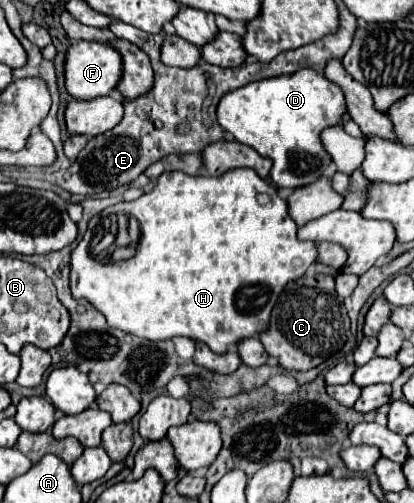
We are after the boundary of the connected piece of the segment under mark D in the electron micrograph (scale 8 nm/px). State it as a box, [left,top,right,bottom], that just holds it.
[217,71,347,189]

